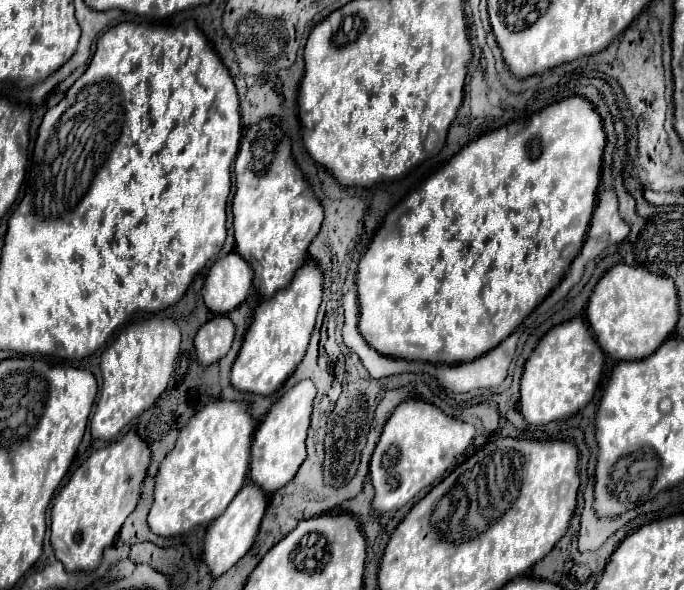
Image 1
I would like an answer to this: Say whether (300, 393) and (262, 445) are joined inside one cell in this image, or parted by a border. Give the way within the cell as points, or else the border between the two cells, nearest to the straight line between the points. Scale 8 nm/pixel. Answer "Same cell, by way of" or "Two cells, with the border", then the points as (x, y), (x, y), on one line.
Same cell, by way of (280, 420)

